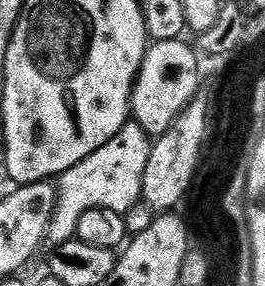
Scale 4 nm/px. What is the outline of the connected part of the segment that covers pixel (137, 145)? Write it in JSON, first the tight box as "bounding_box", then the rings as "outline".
{"bounding_box":[48,121,150,245],"outline":[[[130,121],[122,131],[115,133],[115,137],[111,137],[111,141],[107,141],[107,145],[103,145],[103,149],[95,149],[91,157],[63,172],[55,183],[57,204],[49,222],[48,242],[56,245],[74,238],[79,217],[87,213],[87,209],[111,209],[125,216],[140,204],[150,146],[150,136],[137,123]]]}

